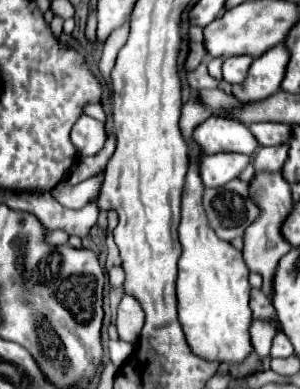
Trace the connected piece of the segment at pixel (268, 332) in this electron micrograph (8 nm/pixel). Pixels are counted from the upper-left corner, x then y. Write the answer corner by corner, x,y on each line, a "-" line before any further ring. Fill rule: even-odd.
253,321
249,333
251,333
253,351
259,355
259,361
263,361
265,357
269,357
271,339
275,337
277,329
275,329
275,325
271,325
271,321

